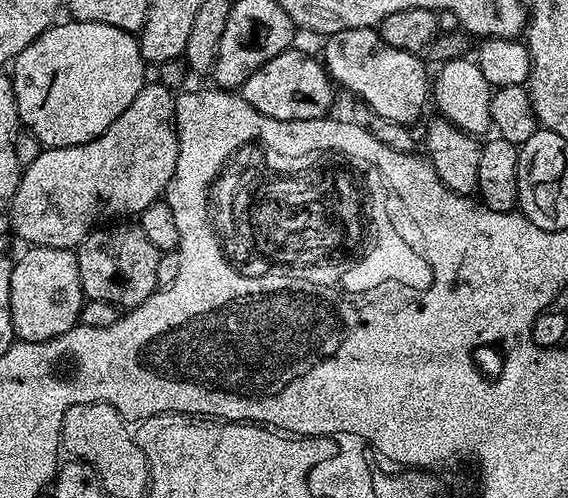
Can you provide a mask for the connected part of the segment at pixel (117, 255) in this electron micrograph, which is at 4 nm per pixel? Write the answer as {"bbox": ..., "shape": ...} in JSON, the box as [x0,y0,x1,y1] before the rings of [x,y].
{"bbox":[75,225,161,309],"shape":[[[139,225],[104,226],[92,230],[80,246],[75,248],[80,284],[85,296],[94,301],[113,303],[121,309],[142,305],[142,301],[149,299],[158,289],[156,278],[161,252],[154,245],[150,245],[150,240],[146,238],[146,233],[142,233]]]}

